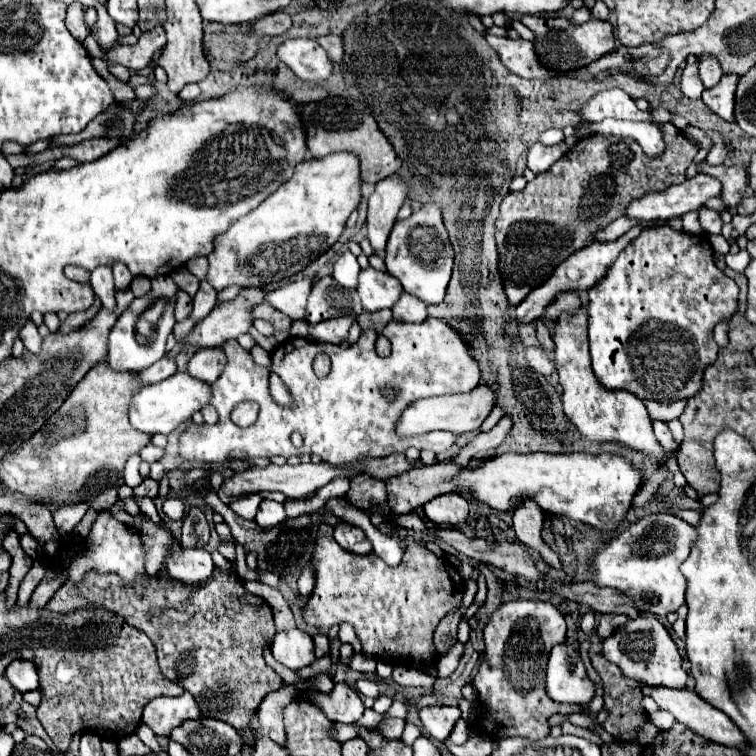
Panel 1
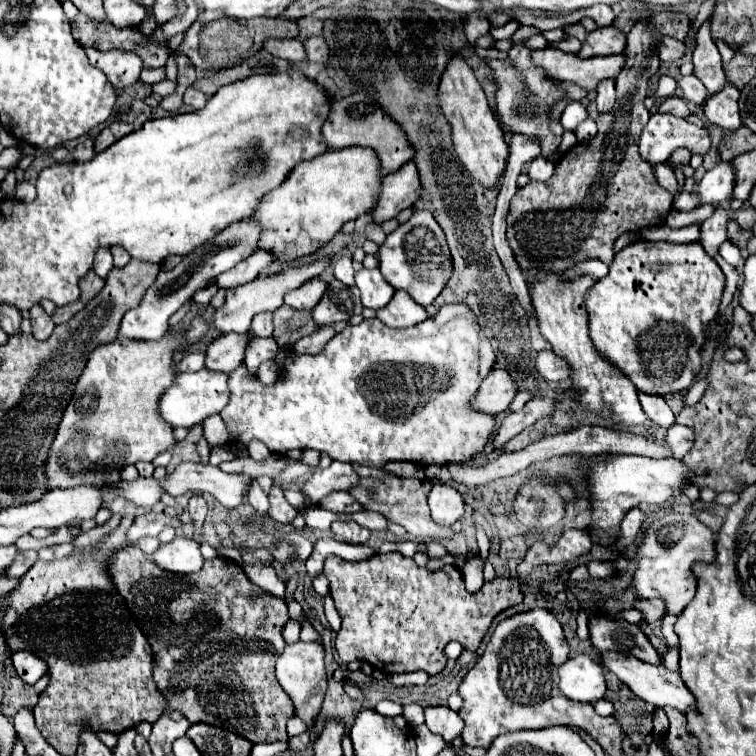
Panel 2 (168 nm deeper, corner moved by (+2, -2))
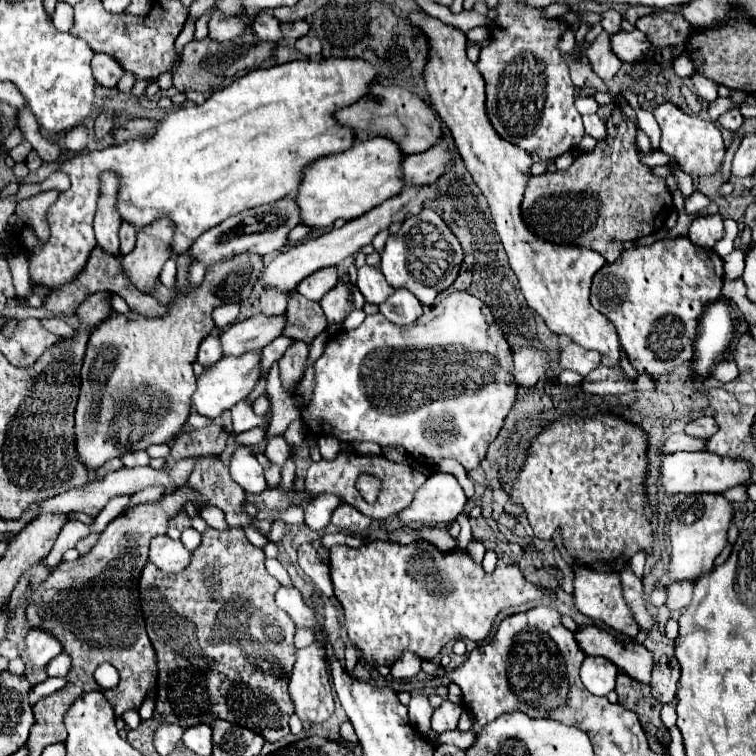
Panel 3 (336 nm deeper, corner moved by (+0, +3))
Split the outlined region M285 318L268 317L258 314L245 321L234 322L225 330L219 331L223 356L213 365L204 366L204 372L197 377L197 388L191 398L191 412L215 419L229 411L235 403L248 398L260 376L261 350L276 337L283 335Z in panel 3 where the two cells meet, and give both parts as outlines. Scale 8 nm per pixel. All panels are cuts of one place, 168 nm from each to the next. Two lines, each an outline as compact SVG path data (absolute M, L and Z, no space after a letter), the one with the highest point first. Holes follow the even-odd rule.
M258 314L245 321L234 322L219 331L223 356L239 357L243 353L261 351L276 337L283 335L285 318Z
M261 351L243 353L239 357L222 356L213 365L204 366L204 372L197 377L197 388L191 398L191 412L215 419L229 411L235 403L248 398L260 376Z

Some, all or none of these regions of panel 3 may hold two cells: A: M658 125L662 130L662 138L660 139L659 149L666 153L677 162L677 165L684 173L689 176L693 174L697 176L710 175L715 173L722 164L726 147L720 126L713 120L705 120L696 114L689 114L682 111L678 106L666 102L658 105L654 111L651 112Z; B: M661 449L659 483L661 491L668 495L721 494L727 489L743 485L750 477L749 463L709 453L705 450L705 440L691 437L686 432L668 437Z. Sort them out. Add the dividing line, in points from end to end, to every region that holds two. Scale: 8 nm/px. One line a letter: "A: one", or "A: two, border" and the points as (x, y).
A: one
B: two, border (704, 450), (677, 450), (663, 454)

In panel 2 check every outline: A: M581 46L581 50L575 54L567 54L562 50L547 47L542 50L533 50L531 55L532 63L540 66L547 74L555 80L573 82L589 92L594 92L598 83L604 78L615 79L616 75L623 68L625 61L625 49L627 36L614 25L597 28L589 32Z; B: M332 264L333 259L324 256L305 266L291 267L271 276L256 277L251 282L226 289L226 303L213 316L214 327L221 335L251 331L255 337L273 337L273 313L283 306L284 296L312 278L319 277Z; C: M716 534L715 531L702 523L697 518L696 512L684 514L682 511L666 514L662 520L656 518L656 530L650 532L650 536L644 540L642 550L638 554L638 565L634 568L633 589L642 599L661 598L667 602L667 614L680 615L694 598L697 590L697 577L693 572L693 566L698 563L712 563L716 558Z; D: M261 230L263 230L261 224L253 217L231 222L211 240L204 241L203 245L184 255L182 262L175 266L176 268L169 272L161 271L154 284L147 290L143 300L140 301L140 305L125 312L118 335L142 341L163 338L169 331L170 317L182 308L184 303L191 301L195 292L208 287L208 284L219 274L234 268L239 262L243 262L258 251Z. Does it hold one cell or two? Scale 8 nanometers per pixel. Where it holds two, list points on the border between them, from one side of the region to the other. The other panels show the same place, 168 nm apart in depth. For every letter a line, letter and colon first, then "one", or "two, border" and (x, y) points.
A: two, border (577, 54), (582, 58), (595, 55), (624, 55)
B: two, border (272, 313), (270, 311), (260, 311), (251, 320), (251, 330)
C: one
D: one

